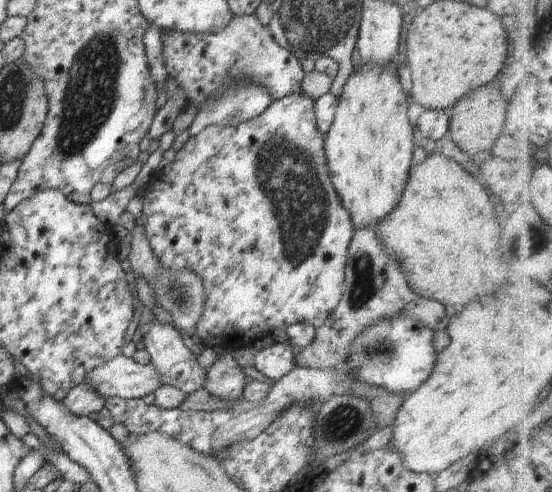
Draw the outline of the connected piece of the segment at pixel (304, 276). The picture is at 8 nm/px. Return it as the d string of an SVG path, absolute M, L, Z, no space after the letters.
M302 90L299 92L294 92L292 95L284 96L283 98L274 100L259 116L253 117L252 119L243 121L238 125L233 127L218 127L217 125L209 125L205 127L201 132L198 132L195 136L190 136L187 142L182 146L182 148L176 152L175 158L163 168L162 171L155 170L153 178L150 182L144 187L147 189L147 194L143 196L143 209L142 209L142 221L146 230L146 239L149 241L151 250L153 254L157 257L157 260L162 264L162 267L167 267L172 271L182 271L183 269L189 269L193 271L195 275L201 277L204 291L206 294L206 301L204 304L204 309L201 315L201 318L198 320L195 335L199 336L202 340L202 345L204 348L223 348L223 349L239 349L242 347L249 347L260 338L264 336L271 335L273 330L277 328L286 329L288 326L297 324L297 323L307 323L315 328L321 326L327 316L331 314L338 307L340 298L342 297L344 291L344 274L345 274L345 265L348 257L349 243L351 242L353 233L354 233L354 224L352 223L351 215L349 211L342 205L341 199L329 178L329 169L326 159L326 154L324 151L324 135L319 132L319 129L316 125L316 118L314 113L315 101L310 96L307 96Z

